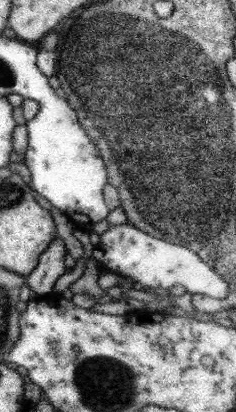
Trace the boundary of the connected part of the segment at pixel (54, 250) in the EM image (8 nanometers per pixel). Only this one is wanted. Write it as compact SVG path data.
M56 235L50 246L40 254L36 267L25 277L26 293L34 293L34 299L53 296L52 286L66 270L64 253L64 242Z

